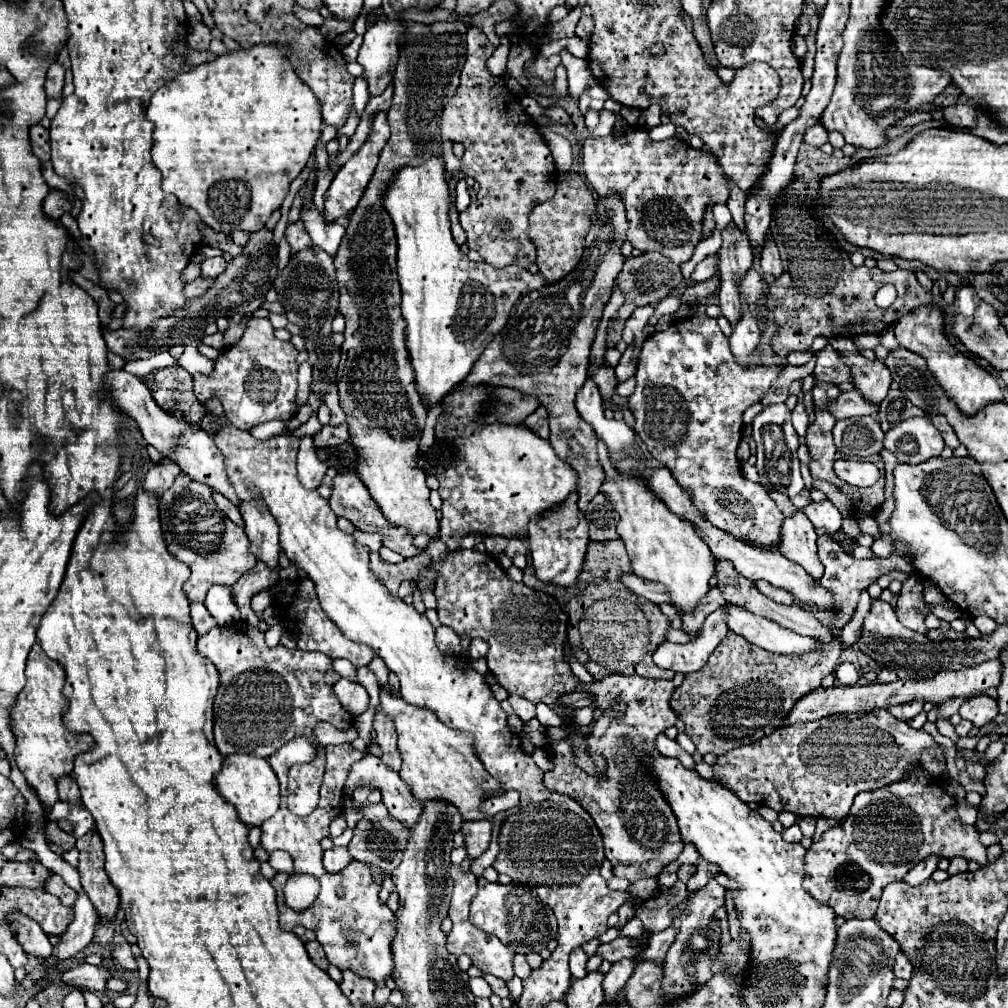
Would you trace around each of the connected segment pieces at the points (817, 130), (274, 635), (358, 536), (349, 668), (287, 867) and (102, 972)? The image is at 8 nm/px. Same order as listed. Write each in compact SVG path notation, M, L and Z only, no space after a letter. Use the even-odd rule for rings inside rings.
M817 124L817 126L813 126L813 128L809 128L809 130L805 132L805 142L811 144L811 146L821 148L823 144L829 142L829 132L827 132L821 124Z
M281 624L271 626L271 628L267 630L267 634L265 634L265 642L267 642L267 646L269 646L269 648L275 648L275 646L279 644L281 634L283 634L283 626L281 626Z
M355 530L353 536L355 536L355 540L359 540L359 544L363 544L369 552L377 552L377 550L381 548L381 542L383 542L383 536L381 536L381 534L365 534L365 532Z
M333 660L333 668L335 668L343 678L357 682L357 668L355 668L351 662L347 662L347 660Z
M271 852L271 856L269 856L269 864L277 870L277 872L287 872L287 874L291 874L293 872L293 860L291 860L291 856L287 854L287 852Z
M85 962L79 964L77 968L61 974L61 982L71 984L79 990L91 990L91 992L103 992L109 978L111 978L111 972L107 968L91 966Z

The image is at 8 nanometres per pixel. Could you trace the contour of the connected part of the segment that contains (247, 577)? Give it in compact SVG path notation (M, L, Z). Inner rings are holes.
M257 562L257 566L253 570L249 570L247 574L243 574L237 584L233 584L233 592L235 592L235 602L241 610L241 618L251 624L257 626L259 618L255 616L255 612L251 610L249 602L251 602L251 594L257 594L263 588L273 586L279 580L279 568L267 568L267 564Z

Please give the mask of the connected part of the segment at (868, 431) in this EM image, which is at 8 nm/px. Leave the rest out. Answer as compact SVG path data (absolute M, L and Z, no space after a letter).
M873 416L837 420L833 426L835 446L845 456L873 456L883 450L883 430Z

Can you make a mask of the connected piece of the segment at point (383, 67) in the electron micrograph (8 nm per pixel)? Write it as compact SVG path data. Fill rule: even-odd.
M377 22L367 28L365 42L359 50L357 62L363 66L363 78L369 86L369 96L383 94L391 84L395 64L399 58L397 40L403 34L401 22Z

